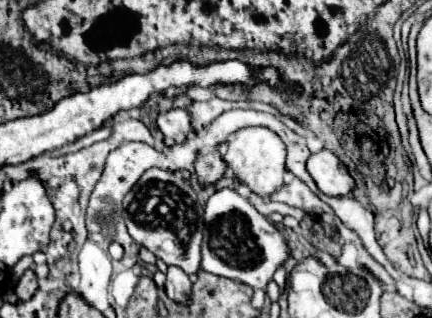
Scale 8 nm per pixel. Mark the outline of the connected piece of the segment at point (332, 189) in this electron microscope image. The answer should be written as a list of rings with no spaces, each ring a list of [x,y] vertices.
[[[319,150],[307,160],[307,172],[315,180],[317,188],[327,196],[349,196],[355,188],[343,162],[329,150]]]

